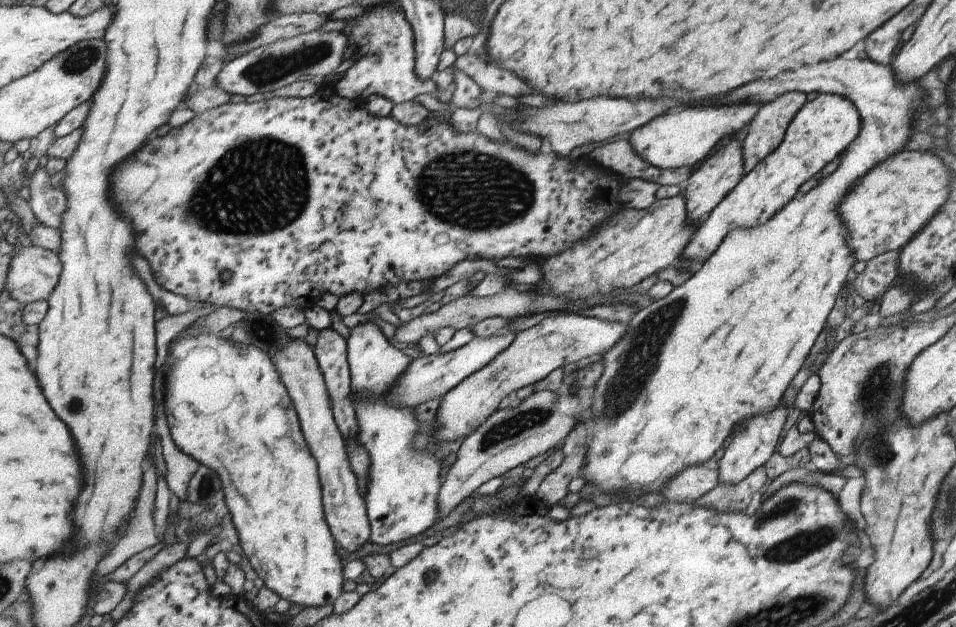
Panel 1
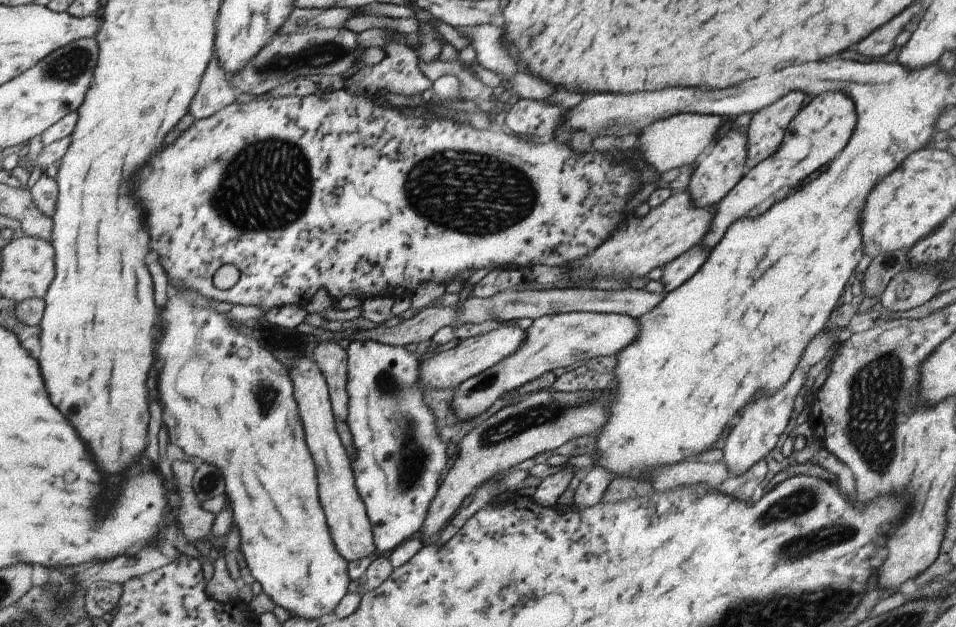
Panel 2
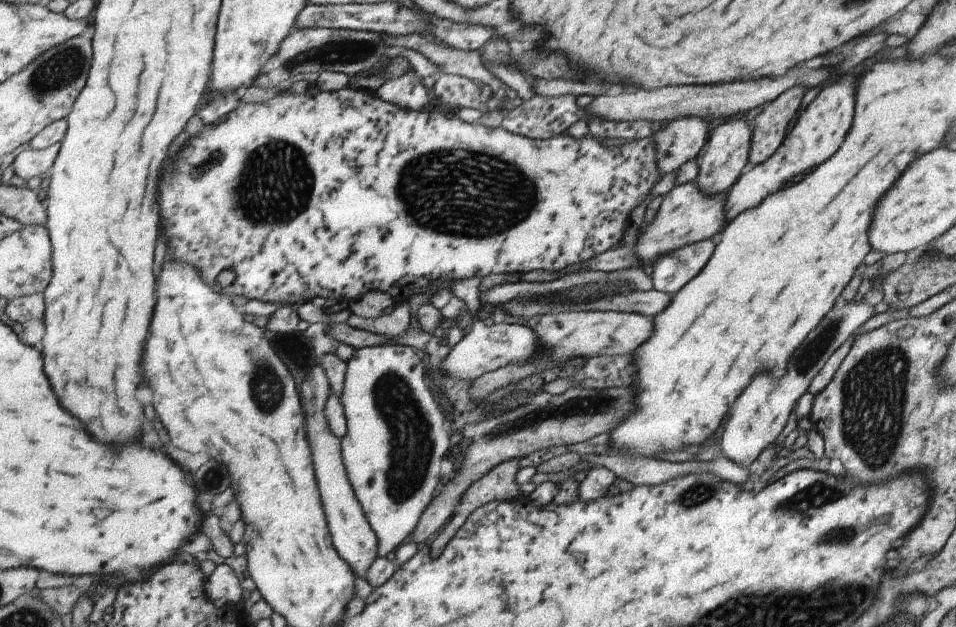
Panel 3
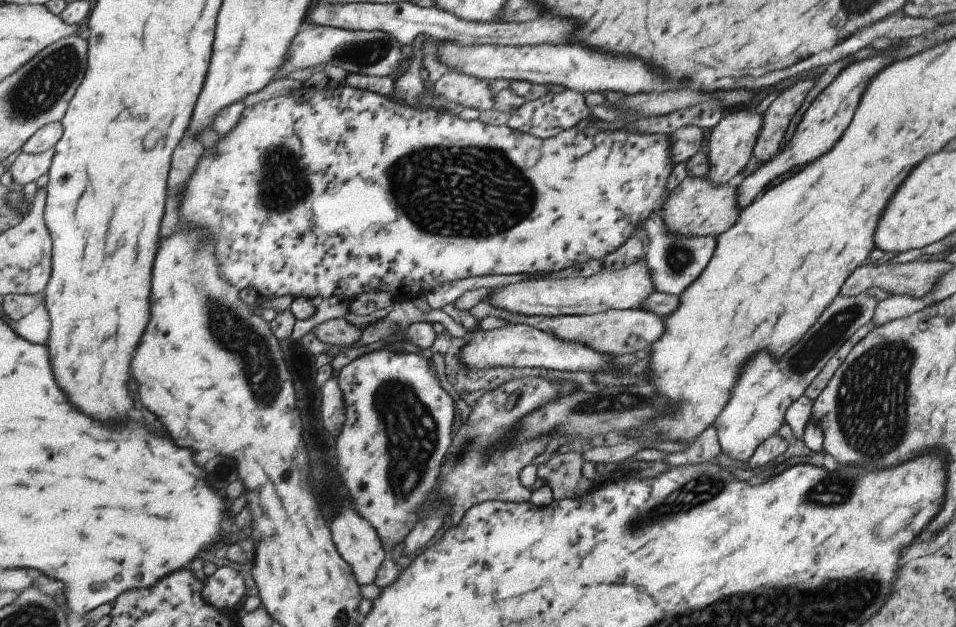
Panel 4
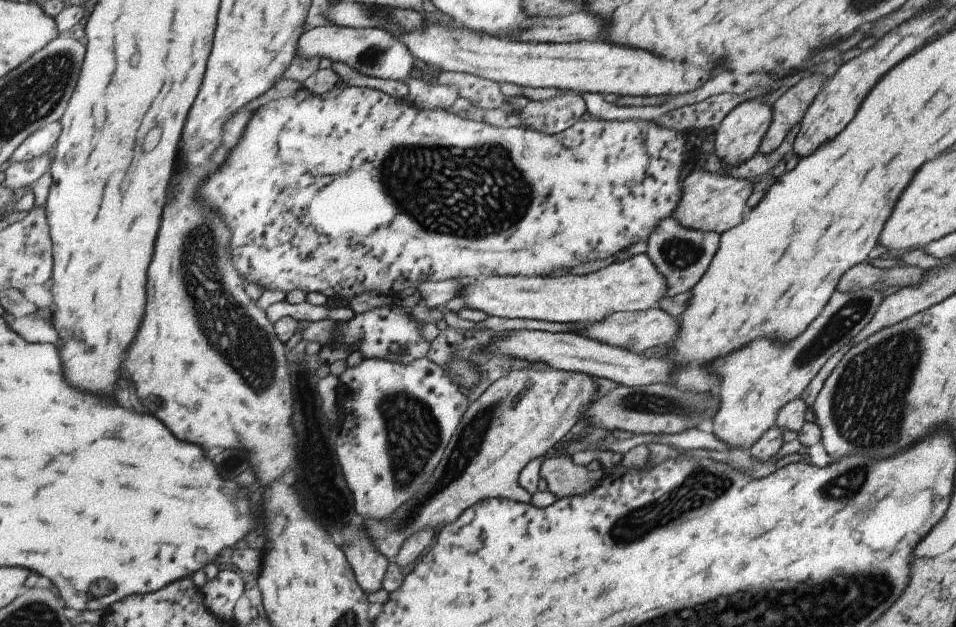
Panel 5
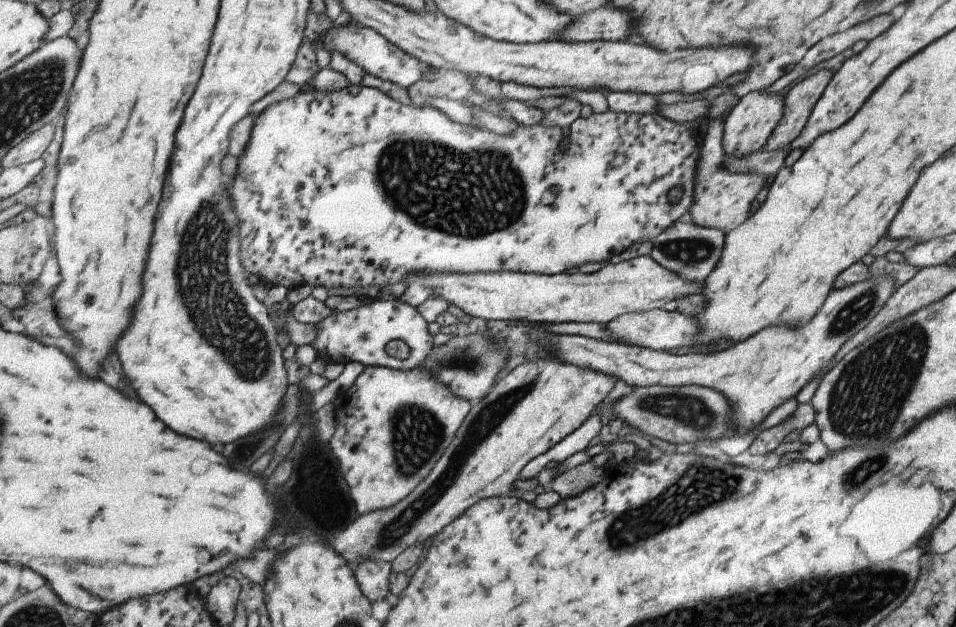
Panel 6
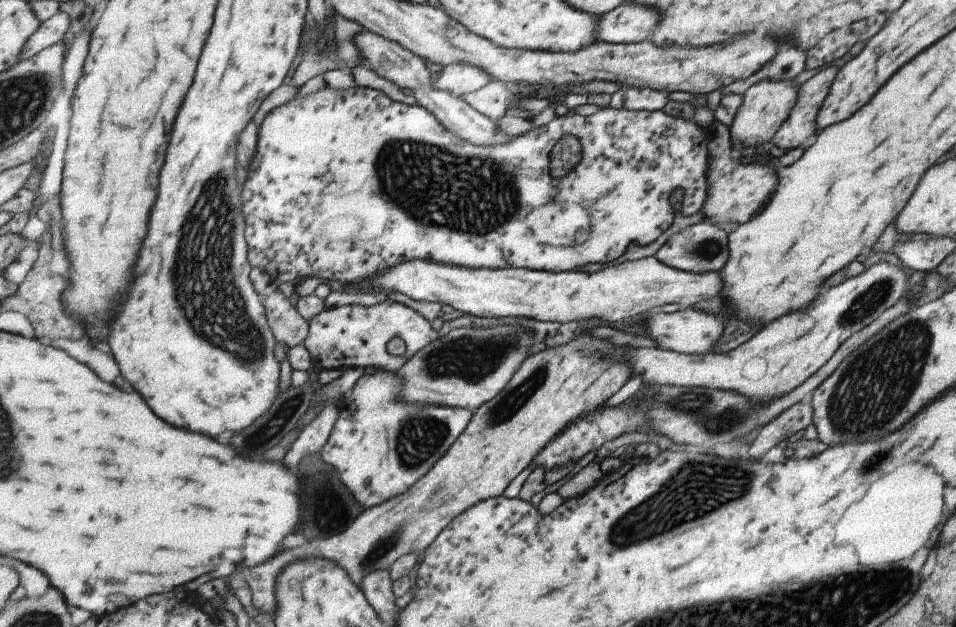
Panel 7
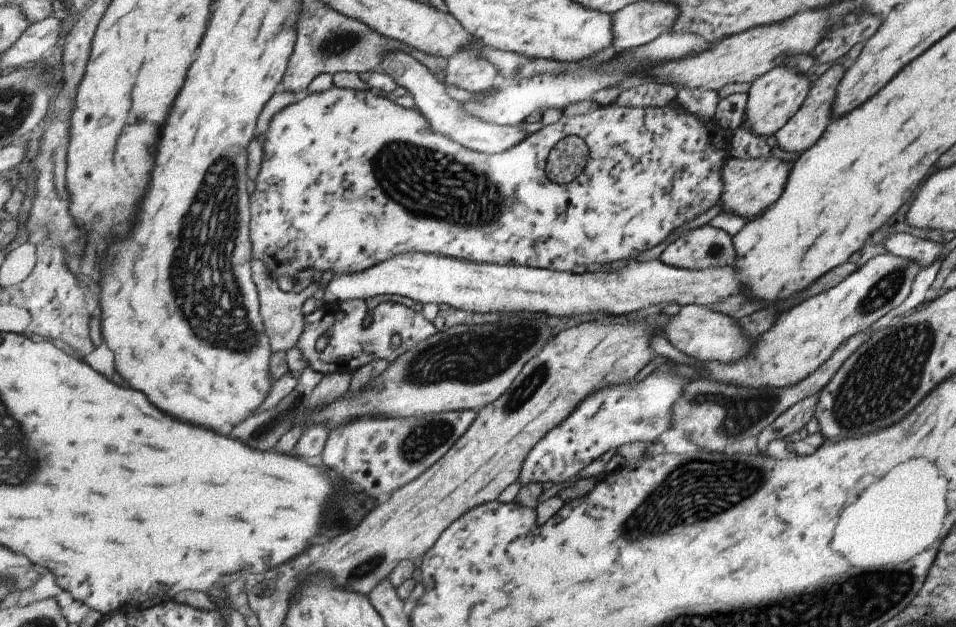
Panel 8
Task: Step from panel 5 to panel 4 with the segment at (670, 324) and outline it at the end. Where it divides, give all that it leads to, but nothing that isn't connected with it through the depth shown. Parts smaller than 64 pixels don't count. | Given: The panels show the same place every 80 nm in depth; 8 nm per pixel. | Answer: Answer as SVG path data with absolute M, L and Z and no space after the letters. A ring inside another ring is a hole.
M489 302L477 303L469 310L474 318L482 319L487 316L497 316L509 323L525 323L540 331L554 334L557 338L570 343L579 343L590 349L606 355L628 355L647 349L654 344L665 332L663 317L651 311L641 309L611 309L605 313L594 315L559 315L544 317L543 315L522 315L502 309Z

